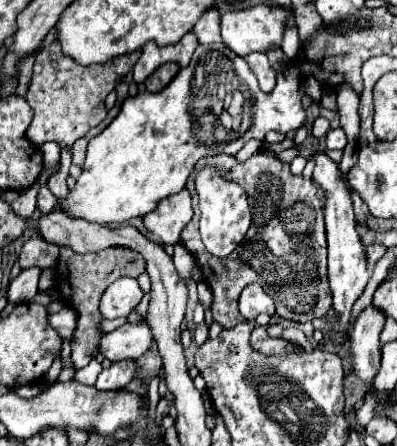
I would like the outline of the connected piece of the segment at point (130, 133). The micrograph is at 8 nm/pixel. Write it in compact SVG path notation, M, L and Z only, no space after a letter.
M221 42L199 44L191 62L181 68L163 90L143 90L135 96L127 96L117 118L89 142L87 158L81 168L83 174L71 194L61 200L61 206L67 214L73 214L73 218L85 218L97 224L119 224L135 216L145 216L147 212L153 212L163 198L177 194L185 188L187 178L191 176L195 164L201 158L217 154L235 154L245 142L253 138L263 142L265 134L271 130L287 134L291 130L301 128L305 124L305 110L301 98L303 78L299 76L295 66L283 66L277 72L275 88L271 92L263 92L245 58L237 56Z

